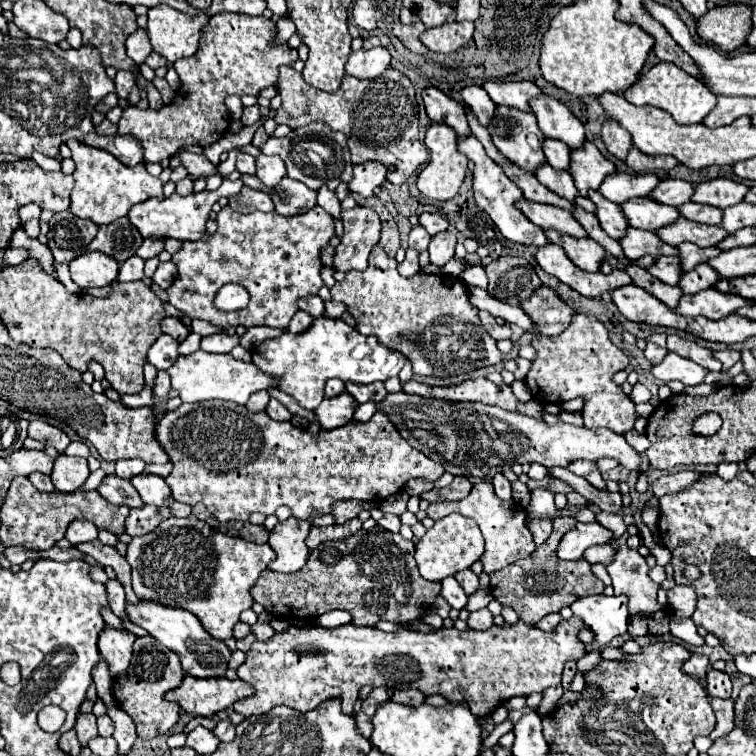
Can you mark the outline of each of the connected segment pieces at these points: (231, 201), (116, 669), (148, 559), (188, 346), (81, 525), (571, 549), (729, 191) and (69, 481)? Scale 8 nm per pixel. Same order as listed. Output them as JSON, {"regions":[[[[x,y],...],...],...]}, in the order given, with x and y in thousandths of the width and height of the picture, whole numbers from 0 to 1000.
{"regions":[[[[320,246],[320,251],[310,259],[302,262],[302,272],[307,272],[312,280],[317,283],[331,283],[331,280],[360,280],[360,265],[352,254],[347,251],[336,251],[328,246]]],[[[138,828],[138,833],[132,836],[132,847],[130,847],[130,857],[135,870],[146,878],[146,889],[148,894],[156,894],[161,889],[167,889],[172,870],[175,870],[175,852],[177,852],[180,841],[169,833],[159,833],[159,831],[146,831]]],[[[257,680],[246,685],[225,683],[204,704],[175,712],[167,730],[167,741],[175,749],[175,778],[183,791],[212,794],[212,799],[257,810],[270,825],[272,836],[286,847],[307,844],[307,831],[315,823],[317,810],[328,807],[336,799],[331,778],[339,772],[344,757],[352,754],[362,738],[365,733],[354,720],[336,720],[320,712],[307,712],[294,704],[286,704],[275,693],[262,688]]],[[[251,442],[249,444],[249,450],[243,450],[243,455],[238,455],[238,468],[243,471],[249,471],[249,468],[254,468],[254,466],[259,466],[265,460],[265,444],[262,442]]],[[[98,688],[90,701],[87,701],[87,712],[93,714],[95,722],[106,720],[106,717],[119,717],[130,712],[130,698],[124,693],[116,693],[114,688]]],[[[791,690],[783,693],[762,693],[754,704],[749,704],[738,722],[741,741],[765,741],[770,738],[772,728],[788,720],[802,720],[810,714],[810,704]]],[[[947,235],[947,238],[921,243],[918,257],[915,257],[915,267],[939,270],[939,272],[958,278],[963,272],[981,267],[981,262],[989,251],[992,249],[981,241],[971,241],[971,238],[963,238],[963,235]]],[[[79,601],[71,614],[69,638],[71,638],[74,648],[79,648],[79,651],[98,651],[114,638],[116,627],[119,627],[119,622],[116,622],[116,614],[111,606],[95,606],[95,603]]]]}

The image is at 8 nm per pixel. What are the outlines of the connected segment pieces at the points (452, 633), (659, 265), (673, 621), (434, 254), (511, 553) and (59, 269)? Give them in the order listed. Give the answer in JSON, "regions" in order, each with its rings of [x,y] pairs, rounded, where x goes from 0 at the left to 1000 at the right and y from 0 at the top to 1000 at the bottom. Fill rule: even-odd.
{"regions":[[[[765,815],[754,820],[741,820],[741,825],[730,836],[720,836],[709,828],[698,828],[685,820],[683,825],[651,828],[646,833],[603,833],[603,831],[582,831],[569,836],[503,836],[487,828],[447,828],[447,831],[426,831],[426,828],[381,828],[376,836],[365,836],[354,849],[336,849],[325,862],[323,878],[315,884],[315,894],[336,907],[336,921],[315,926],[307,937],[323,947],[352,944],[360,934],[384,934],[394,942],[410,942],[421,937],[429,926],[450,923],[452,942],[458,946],[468,943],[468,929],[474,926],[474,915],[479,907],[508,907],[508,910],[550,910],[558,918],[587,918],[593,929],[616,929],[630,947],[643,947],[659,931],[669,929],[680,921],[698,921],[704,915],[720,915],[725,907],[738,907],[746,876],[751,870],[770,870],[775,865],[772,852],[765,847],[765,833],[772,831]],[[513,868],[542,868],[550,876],[508,876]]],[[[870,339],[865,344],[865,349],[857,354],[857,360],[865,368],[870,368],[873,373],[886,376],[886,378],[894,378],[902,357],[899,357],[899,349],[897,349],[897,341],[894,339]]],[[[889,815],[886,817],[886,839],[894,841],[897,847],[915,852],[915,854],[929,854],[931,844],[921,836],[921,825],[913,817],[899,817],[899,815]]],[[[595,304],[571,312],[569,325],[566,325],[569,347],[571,347],[574,352],[582,352],[582,354],[585,354],[593,344],[601,341],[601,325],[603,325],[603,312],[601,312]]],[[[632,638],[624,651],[614,659],[614,661],[606,661],[606,664],[579,664],[579,667],[569,667],[566,672],[566,683],[571,688],[582,688],[593,680],[611,680],[616,685],[624,685],[638,706],[640,706],[640,714],[643,714],[643,730],[640,735],[635,738],[638,746],[640,746],[640,757],[643,759],[651,759],[656,754],[664,754],[667,749],[683,743],[683,741],[690,741],[690,738],[698,738],[706,728],[709,728],[709,720],[704,714],[704,706],[698,701],[698,680],[696,675],[688,669],[683,669],[677,661],[661,661],[653,651],[653,643],[651,638]]],[[[71,347],[71,357],[77,362],[77,370],[93,384],[93,386],[106,386],[106,381],[95,373],[93,368],[93,357],[90,357],[90,349],[79,349],[79,347]]]]}

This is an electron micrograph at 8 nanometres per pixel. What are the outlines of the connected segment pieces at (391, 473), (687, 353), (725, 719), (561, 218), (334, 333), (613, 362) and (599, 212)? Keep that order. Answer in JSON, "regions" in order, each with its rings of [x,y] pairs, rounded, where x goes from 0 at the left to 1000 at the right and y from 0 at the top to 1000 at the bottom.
{"regions":[[[[272,529],[257,534],[238,534],[230,545],[220,545],[209,558],[206,571],[214,593],[222,598],[230,622],[220,632],[228,656],[243,667],[267,664],[288,690],[325,690],[333,677],[362,680],[368,669],[381,669],[394,688],[413,688],[415,677],[439,680],[439,667],[447,661],[497,661],[508,664],[513,656],[529,651],[542,632],[561,632],[577,638],[587,619],[558,598],[548,595],[521,566],[513,550],[497,545],[484,561],[460,558],[442,569],[423,569],[413,577],[407,569],[386,558],[365,558],[352,545],[333,548],[325,537]]],[[[884,444],[884,455],[881,460],[886,466],[894,466],[937,489],[944,489],[944,492],[952,492],[955,489],[955,481],[944,474],[944,468],[937,463],[937,460],[929,460],[923,458],[921,452],[913,452],[907,447],[899,447],[899,444]]],[[[937,919],[939,934],[947,944],[947,963],[939,971],[942,979],[960,974],[968,963],[971,963],[971,929],[968,926],[952,926],[952,923],[942,923]]],[[[688,262],[680,270],[688,280],[693,280],[693,286],[714,299],[717,304],[738,304],[738,307],[751,307],[754,312],[772,312],[772,302],[767,302],[767,296],[762,296],[762,291],[757,291],[757,283],[751,278],[728,272],[728,270],[712,270],[712,267],[701,267],[696,262]]],[[[418,421],[415,429],[402,442],[376,439],[368,447],[347,452],[333,466],[333,479],[349,487],[349,492],[362,492],[376,500],[376,516],[397,537],[415,542],[426,532],[426,513],[434,500],[450,500],[455,505],[492,508],[497,503],[511,503],[526,497],[537,474],[500,452],[497,444],[479,444],[452,423]]],[[[759,415],[754,431],[733,447],[706,447],[709,474],[696,495],[696,513],[704,526],[722,534],[738,534],[757,526],[770,526],[770,553],[775,566],[807,566],[815,574],[839,569],[839,558],[847,553],[839,542],[839,532],[823,519],[810,497],[831,484],[831,471],[810,455],[804,437],[791,421],[775,415]]],[[[778,251],[778,262],[788,270],[788,288],[794,291],[796,304],[807,315],[820,317],[820,312],[825,312],[825,307],[831,302],[831,296],[825,296],[825,283],[820,283],[820,272],[815,272],[807,265],[802,265],[788,251]]]]}

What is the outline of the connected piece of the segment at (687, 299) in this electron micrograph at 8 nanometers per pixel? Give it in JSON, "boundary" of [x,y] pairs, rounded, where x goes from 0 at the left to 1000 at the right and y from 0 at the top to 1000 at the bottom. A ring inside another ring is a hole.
{"boundary":[[[934,381],[931,386],[915,389],[915,392],[902,392],[894,413],[899,418],[934,418],[942,423],[952,423],[963,415],[971,415],[976,407],[995,402],[992,397],[984,397],[979,392],[968,392],[968,389],[958,389],[958,386],[947,386],[944,381]]]}

